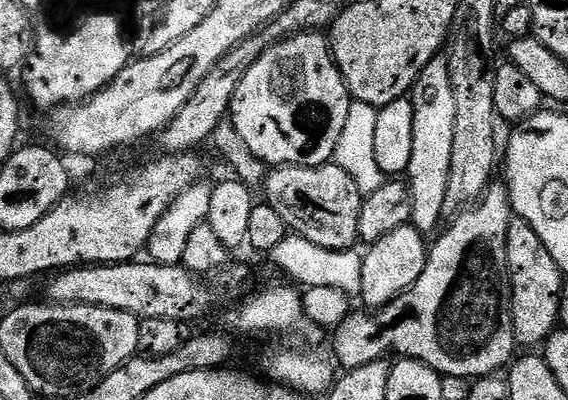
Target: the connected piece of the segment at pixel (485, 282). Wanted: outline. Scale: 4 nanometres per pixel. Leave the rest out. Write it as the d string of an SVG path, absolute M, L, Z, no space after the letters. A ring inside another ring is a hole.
M493 181L492 185L485 190L484 195L480 197L479 202L475 203L471 208L461 210L459 214L451 219L452 222L448 226L448 231L441 236L435 243L431 243L428 259L426 260L426 268L422 272L422 276L418 276L418 280L407 290L405 294L400 294L395 300L379 307L375 312L364 312L368 314L359 314L353 312L346 316L346 320L342 320L342 324L338 324L334 331L336 337L336 346L334 345L334 357L345 371L354 368L362 368L362 364L370 364L379 358L387 359L389 356L399 356L401 358L413 358L428 367L434 368L443 377L450 378L468 378L467 380L475 380L480 377L487 377L497 373L498 368L507 367L513 361L514 355L518 350L518 343L514 336L514 324L512 323L512 285L508 279L508 261L506 260L506 228L508 222L513 218L512 201L508 195L507 185L503 181Z

